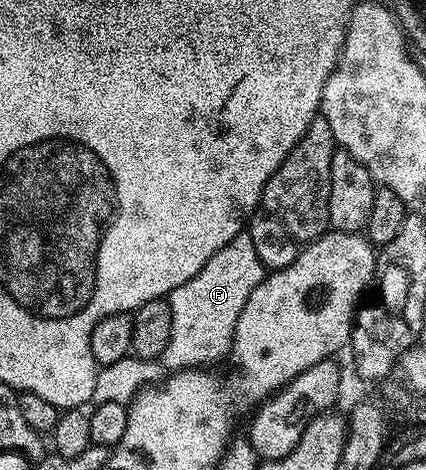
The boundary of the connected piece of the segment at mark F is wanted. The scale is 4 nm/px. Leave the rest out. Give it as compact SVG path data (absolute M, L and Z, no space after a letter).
M243 231L219 254L211 254L207 258L207 266L195 274L195 278L187 278L183 286L175 286L168 294L171 306L171 338L167 342L167 350L159 357L161 364L170 373L183 372L187 368L208 369L217 366L221 359L230 355L233 346L235 326L239 322L239 314L243 314L243 306L247 306L247 298L251 298L251 290L259 286L267 275L267 269L255 250L255 242L251 242L248 231Z

